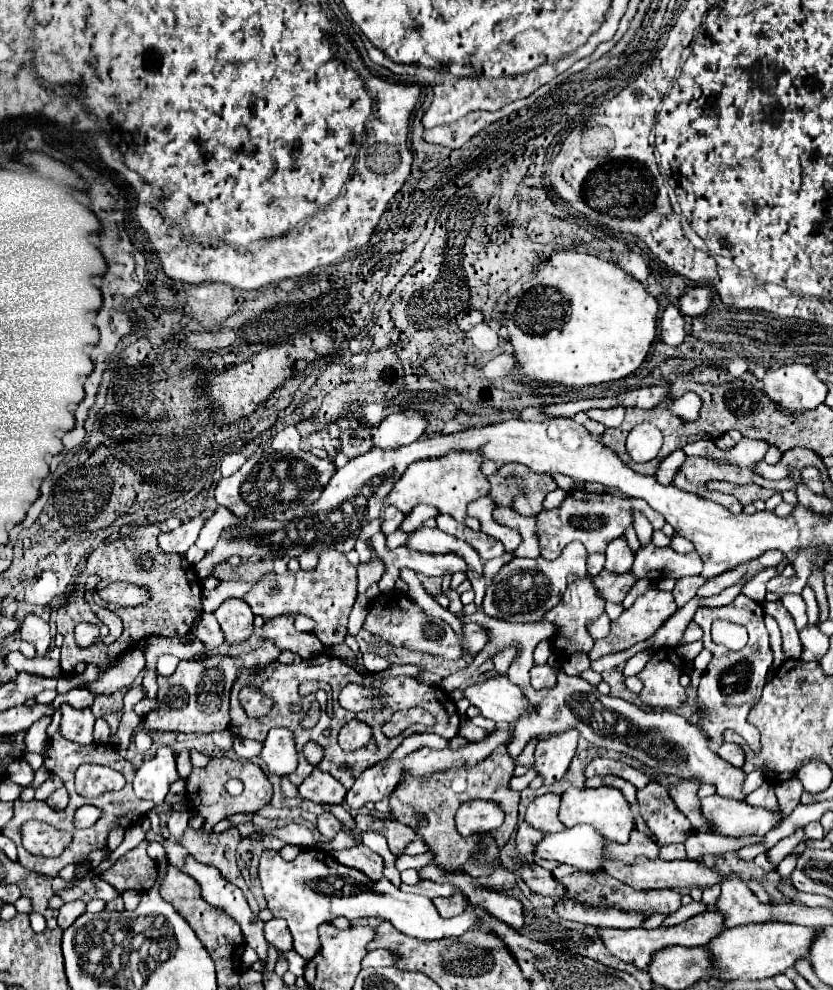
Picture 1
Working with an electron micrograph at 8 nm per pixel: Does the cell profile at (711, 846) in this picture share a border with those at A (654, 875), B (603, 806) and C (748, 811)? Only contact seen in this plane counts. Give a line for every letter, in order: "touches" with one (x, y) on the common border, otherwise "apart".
A: touches (692, 860)
B: apart
C: touches (736, 837)

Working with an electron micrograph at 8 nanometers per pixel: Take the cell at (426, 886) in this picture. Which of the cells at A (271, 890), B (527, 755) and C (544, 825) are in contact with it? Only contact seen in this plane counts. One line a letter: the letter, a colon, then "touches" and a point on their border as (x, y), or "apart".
A: touches (414, 893)
B: apart
C: apart

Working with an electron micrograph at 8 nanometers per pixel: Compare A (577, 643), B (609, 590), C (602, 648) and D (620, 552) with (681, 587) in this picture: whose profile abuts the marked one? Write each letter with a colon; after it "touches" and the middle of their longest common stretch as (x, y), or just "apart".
A: apart
B: apart
C: touches (674, 600)
D: apart

